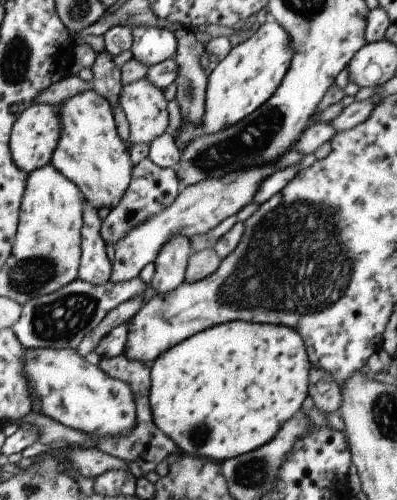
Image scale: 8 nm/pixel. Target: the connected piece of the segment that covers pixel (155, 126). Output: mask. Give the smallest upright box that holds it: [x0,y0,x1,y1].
[118,79,168,144]

